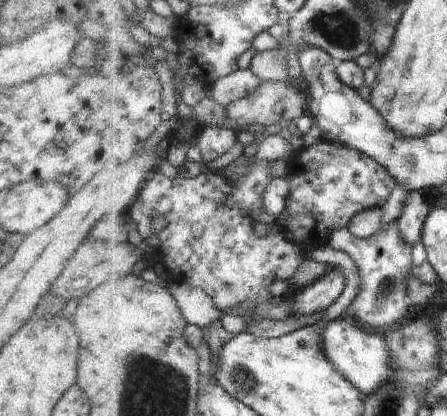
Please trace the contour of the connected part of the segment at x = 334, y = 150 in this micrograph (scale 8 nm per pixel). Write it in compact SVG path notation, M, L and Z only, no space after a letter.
M322 139L316 145L300 147L295 154L288 160L288 177L291 179L291 186L284 210L284 212L287 210L287 225L283 232L299 246L304 256L311 250L318 250L320 246L330 246L333 233L348 229L357 214L384 207L400 186L397 179L377 159L346 143Z

